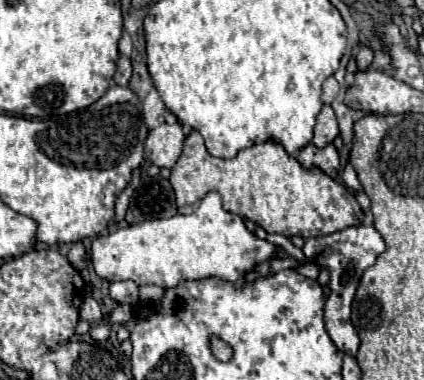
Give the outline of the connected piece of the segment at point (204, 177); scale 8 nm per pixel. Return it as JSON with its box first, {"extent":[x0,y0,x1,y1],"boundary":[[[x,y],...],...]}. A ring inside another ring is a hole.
{"extent":[169,130,363,240],"boundary":[[[193,130],[185,140],[177,164],[171,168],[169,182],[175,190],[179,214],[191,214],[205,194],[219,192],[227,212],[253,220],[269,234],[275,232],[289,238],[303,236],[307,240],[363,222],[363,212],[355,200],[355,194],[327,174],[321,174],[321,170],[303,170],[293,156],[285,154],[281,146],[271,142],[243,148],[235,158],[223,160],[213,158],[205,150],[201,134]]]}

